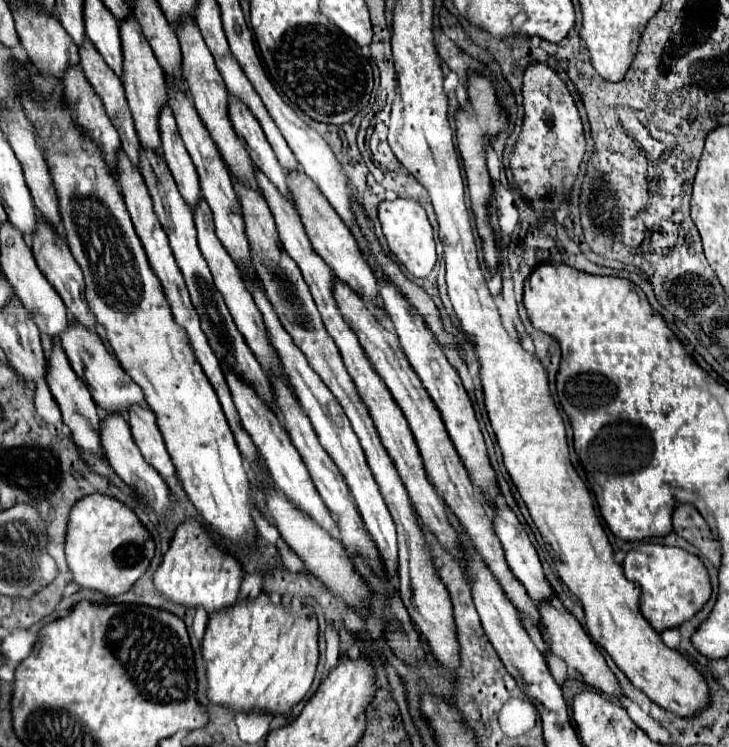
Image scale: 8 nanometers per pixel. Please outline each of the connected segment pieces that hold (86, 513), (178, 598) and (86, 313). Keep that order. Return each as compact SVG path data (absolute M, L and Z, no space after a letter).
M91 494L75 502L65 530L65 556L79 588L103 592L109 598L125 594L147 570L155 552L151 534L131 508L105 494Z
M187 520L177 528L171 546L165 552L163 562L159 564L153 576L155 590L163 594L167 600L185 608L205 608L207 614L233 606L237 602L241 580L243 572L239 562L223 554L215 540L195 520Z
M43 220L39 222L35 236L33 236L33 254L35 254L35 262L39 266L39 270L43 272L43 276L49 280L49 284L57 290L57 294L61 296L61 300L65 302L69 314L75 318L75 322L79 322L83 328L95 332L95 316L91 314L91 308L87 306L85 300L85 282L83 282L83 272L79 268L79 264L75 262L75 258L71 256L71 250L67 246L67 242L55 232L51 230L51 226L47 226Z

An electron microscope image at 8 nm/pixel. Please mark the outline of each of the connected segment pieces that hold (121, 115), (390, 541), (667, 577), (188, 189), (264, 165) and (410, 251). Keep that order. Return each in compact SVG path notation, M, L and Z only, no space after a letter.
M85 38L85 44L79 48L79 56L81 56L81 66L83 66L83 74L85 74L87 82L99 94L99 98L101 98L105 110L107 110L107 116L111 118L111 124L119 132L119 138L121 138L121 144L123 144L123 152L129 156L131 164L135 168L139 168L139 154L141 154L141 148L139 146L141 144L139 144L139 136L135 132L135 122L133 122L133 116L131 116L131 110L129 110L129 104L127 104L127 98L125 98L123 82L119 78L115 78L115 72L103 62L101 54L93 48L93 44L91 44L89 38Z
M255 286L253 288L253 298L255 298L255 304L257 308L261 310L263 314L263 320L265 320L265 326L267 326L267 334L271 338L271 344L273 348L277 350L281 362L283 362L283 368L287 370L287 376L289 376L289 382L291 382L291 388L295 390L297 398L299 398L299 404L303 406L303 410L307 412L317 436L319 436L319 442L321 446L327 450L327 454L333 458L333 462L337 464L337 468L341 470L353 498L355 498L355 504L359 508L359 514L371 534L371 538L375 540L377 548L379 548L379 554L383 556L383 562L385 562L385 568L389 572L391 578L397 578L397 564L399 564L399 558L397 558L397 532L395 532L395 522L383 502L383 496L379 492L379 486L367 466L367 460L365 460L365 454L359 446L359 440L355 438L355 432L351 430L351 424L347 422L347 416L343 414L343 408L339 406L339 402L335 402L335 396L331 394L331 390L327 390L327 386L323 384L323 380L319 378L319 374L315 374L315 370L309 366L307 358L303 358L303 352L291 342L291 336L287 334L287 330L281 326L273 306L269 304L265 292L261 286Z
M643 544L627 552L623 560L625 576L641 586L639 608L647 622L657 630L663 632L667 628L675 628L681 622L689 620L695 612L703 608L703 604L711 596L711 582L707 576L707 568L703 562L675 546L661 546L661 544Z
M165 106L159 116L159 130L161 130L163 158L177 182L177 188L179 188L183 200L191 208L195 208L201 202L199 174L195 172L195 164L191 162L191 156L187 154L187 148L183 146L183 140L179 138L175 116L171 114L169 106Z
M233 96L229 98L229 114L231 114L231 122L235 126L235 132L239 134L239 138L247 146L247 152L251 154L251 160L255 162L255 166L277 186L277 190L283 196L287 196L289 202L293 202L289 186L287 186L285 170L279 166L275 152L271 150L255 116L249 112L249 108L243 102L239 102Z
M397 198L393 202L385 200L385 202L379 204L379 220L381 220L381 226L383 226L383 234L387 238L389 250L409 270L411 276L425 278L433 270L437 254L435 254L433 228L427 220L423 206L415 200L409 200L409 198Z

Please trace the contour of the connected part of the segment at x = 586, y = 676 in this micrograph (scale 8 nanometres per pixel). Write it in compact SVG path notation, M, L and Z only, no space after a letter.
M551 600L537 602L537 610L541 614L541 632L543 632L549 648L551 648L551 652L555 656L559 656L561 660L565 660L565 664L569 668L569 678L577 678L583 684L593 686L595 690L599 690L599 692L603 692L607 696L619 696L621 688L617 684L617 678L607 668L605 658L601 656L599 648L591 642L591 638L587 636L587 632L579 624L579 620L571 612L559 610Z

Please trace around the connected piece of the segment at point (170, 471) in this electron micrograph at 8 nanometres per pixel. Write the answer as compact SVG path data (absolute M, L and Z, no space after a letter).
M133 406L129 410L129 426L143 458L161 474L161 478L173 478L175 468L165 450L165 442L161 430L157 428L155 414L151 414L151 410L147 410L145 406Z

